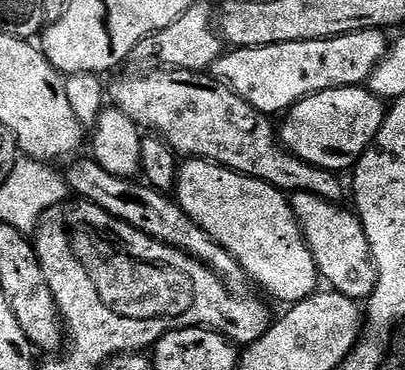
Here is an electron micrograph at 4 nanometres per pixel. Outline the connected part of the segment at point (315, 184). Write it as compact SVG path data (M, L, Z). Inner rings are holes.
M169 69L168 71L161 71L165 73L149 73L146 77L121 77L114 85L111 85L111 101L112 104L119 111L123 111L123 115L130 117L135 124L140 125L142 130L152 131L154 134L160 135L164 140L168 141L173 152L180 155L185 159L200 159L203 161L211 161L215 165L224 165L226 169L234 169L236 173L246 173L249 177L254 177L260 181L266 181L267 184L275 186L286 195L294 193L314 193L323 199L337 203L342 199L341 196L346 196L347 189L341 186L341 181L336 172L331 169L316 169L313 165L308 165L305 161L300 161L298 157L290 155L283 148L280 140L275 136L275 125L272 125L270 118L266 114L259 113L257 110L252 109L246 101L239 99L239 95L235 95L235 91L231 91L226 85L220 85L213 76L206 75L201 71L194 71L191 69Z

